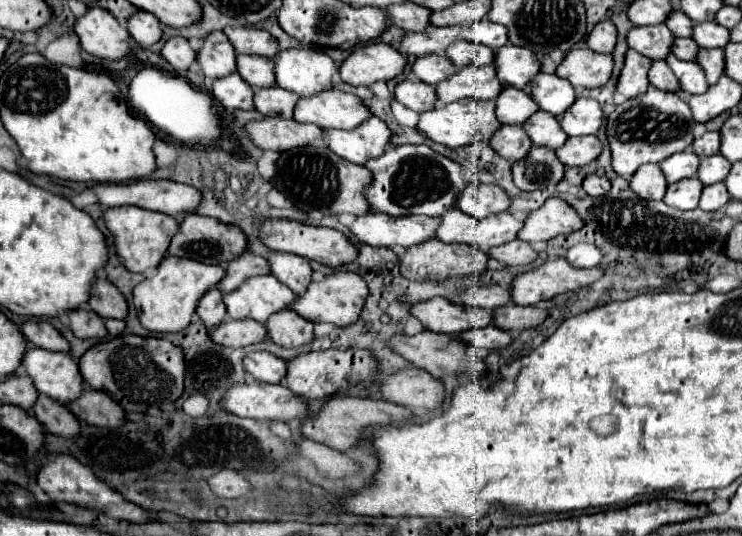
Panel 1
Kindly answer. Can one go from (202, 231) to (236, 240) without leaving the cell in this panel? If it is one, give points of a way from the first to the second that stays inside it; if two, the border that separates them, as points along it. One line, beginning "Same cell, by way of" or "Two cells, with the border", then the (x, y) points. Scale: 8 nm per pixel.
Same cell, by way of (219, 230)

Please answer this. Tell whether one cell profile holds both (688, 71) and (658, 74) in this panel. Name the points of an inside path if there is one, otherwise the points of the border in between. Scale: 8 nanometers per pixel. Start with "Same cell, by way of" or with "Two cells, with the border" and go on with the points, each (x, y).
Two cells, with the border (667, 60), (669, 67), (671, 68), (671, 71), (673, 71), (675, 77), (677, 77), (678, 79), (678, 92)

